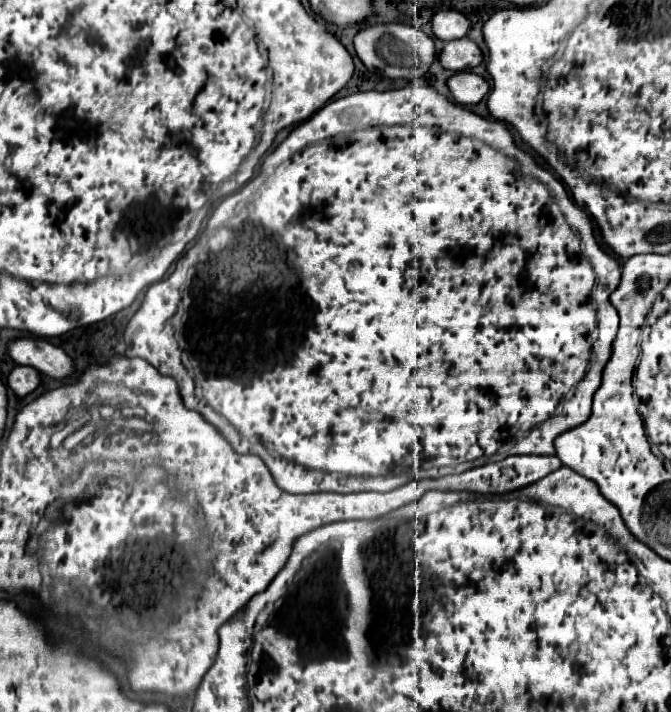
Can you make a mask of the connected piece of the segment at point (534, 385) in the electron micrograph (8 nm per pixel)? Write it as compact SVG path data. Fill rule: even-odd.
M408 85L388 91L362 91L334 99L318 109L310 119L296 125L278 147L282 147L280 153L290 155L290 159L286 159L286 163L278 163L274 169L264 169L262 165L274 149L266 152L250 179L253 181L246 182L239 189L241 193L237 190L216 201L210 214L209 227L218 226L218 231L209 244L206 236L199 239L199 232L180 258L171 264L163 279L147 288L140 309L128 321L124 331L124 341L128 347L126 357L140 357L148 361L160 375L172 377L178 383L178 393L184 407L198 411L208 423L218 427L222 437L236 453L252 453L262 457L276 485L288 493L388 491L398 487L396 477L406 483L418 477L462 473L484 463L502 461L510 455L554 455L554 439L564 431L586 423L592 413L592 397L602 383L602 369L612 355L612 343L618 327L616 309L610 305L608 297L621 280L620 260L598 247L589 215L572 201L565 186L551 171L539 166L530 153L514 143L505 123L482 117L467 106L442 97L436 89L424 85ZM204 247L210 247L216 251L216 255L210 255L208 251L208 267L198 267L194 273L194 263ZM594 285L596 311L590 303ZM180 286L188 286L184 291L186 321L182 333L206 377L200 385L195 384L194 378L188 375L186 367L182 365L182 351L174 339L174 327L168 323L177 312L183 296Z

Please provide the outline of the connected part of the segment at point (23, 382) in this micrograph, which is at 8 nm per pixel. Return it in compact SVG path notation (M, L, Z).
M18 365L18 367L12 369L12 373L8 377L8 385L12 387L12 391L16 395L24 397L24 395L32 393L40 385L40 373L36 369L32 369L32 367Z

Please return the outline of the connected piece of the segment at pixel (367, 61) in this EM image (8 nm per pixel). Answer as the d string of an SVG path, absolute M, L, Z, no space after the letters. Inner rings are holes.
M370 25L354 37L354 49L366 69L390 79L424 77L436 59L436 43L412 25Z

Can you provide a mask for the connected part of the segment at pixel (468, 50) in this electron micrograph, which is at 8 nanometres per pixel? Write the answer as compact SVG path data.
M462 37L462 39L446 43L446 47L440 55L440 63L452 71L472 69L482 63L482 51L472 39Z

